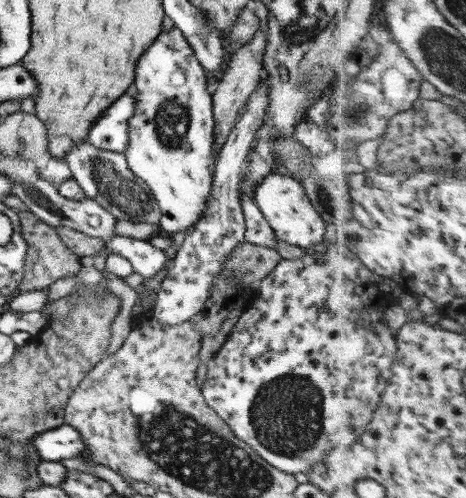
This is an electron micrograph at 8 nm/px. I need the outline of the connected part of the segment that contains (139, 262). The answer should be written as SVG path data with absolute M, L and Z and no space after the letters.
M115 235L106 240L108 253L124 257L133 268L133 272L143 278L150 278L166 266L164 250L155 248L147 240L138 240Z

